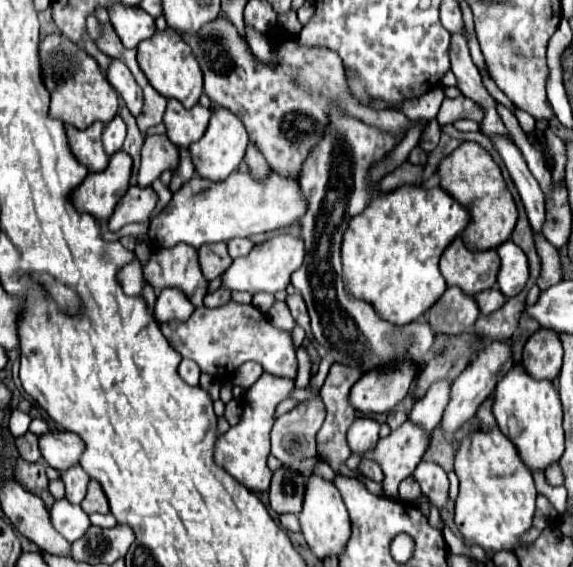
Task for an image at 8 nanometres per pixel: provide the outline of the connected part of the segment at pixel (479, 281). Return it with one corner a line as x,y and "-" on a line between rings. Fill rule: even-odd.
461,237
453,239
439,261
439,269
447,285
457,285
469,295
495,287
499,267
501,263
495,249
473,253
463,245

